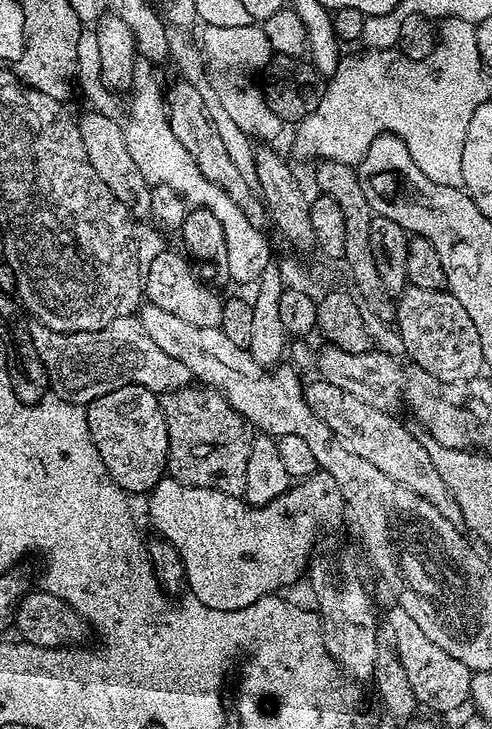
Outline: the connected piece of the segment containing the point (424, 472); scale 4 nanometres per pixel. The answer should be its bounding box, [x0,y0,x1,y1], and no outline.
[304,378,463,525]

